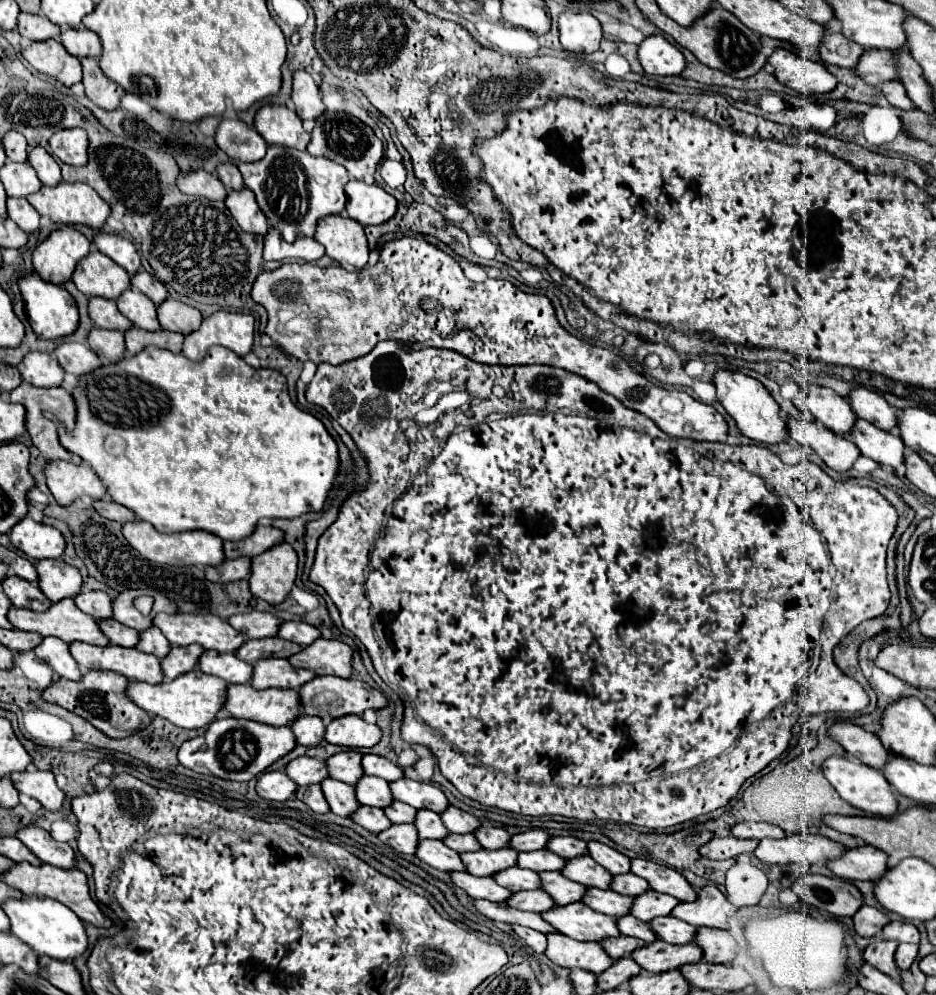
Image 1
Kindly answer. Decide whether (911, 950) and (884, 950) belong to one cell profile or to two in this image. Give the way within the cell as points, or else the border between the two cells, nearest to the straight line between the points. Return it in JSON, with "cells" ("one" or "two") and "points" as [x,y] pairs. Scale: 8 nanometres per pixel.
{"cells":"two","points":[[900,944],[897,947],[895,953],[895,961],[897,967],[899,967],[899,969],[901,970]]}

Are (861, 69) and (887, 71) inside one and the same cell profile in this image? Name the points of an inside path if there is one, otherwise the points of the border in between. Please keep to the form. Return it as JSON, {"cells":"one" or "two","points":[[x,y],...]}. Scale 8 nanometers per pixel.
{"cells":"one","points":[[874,68]]}

